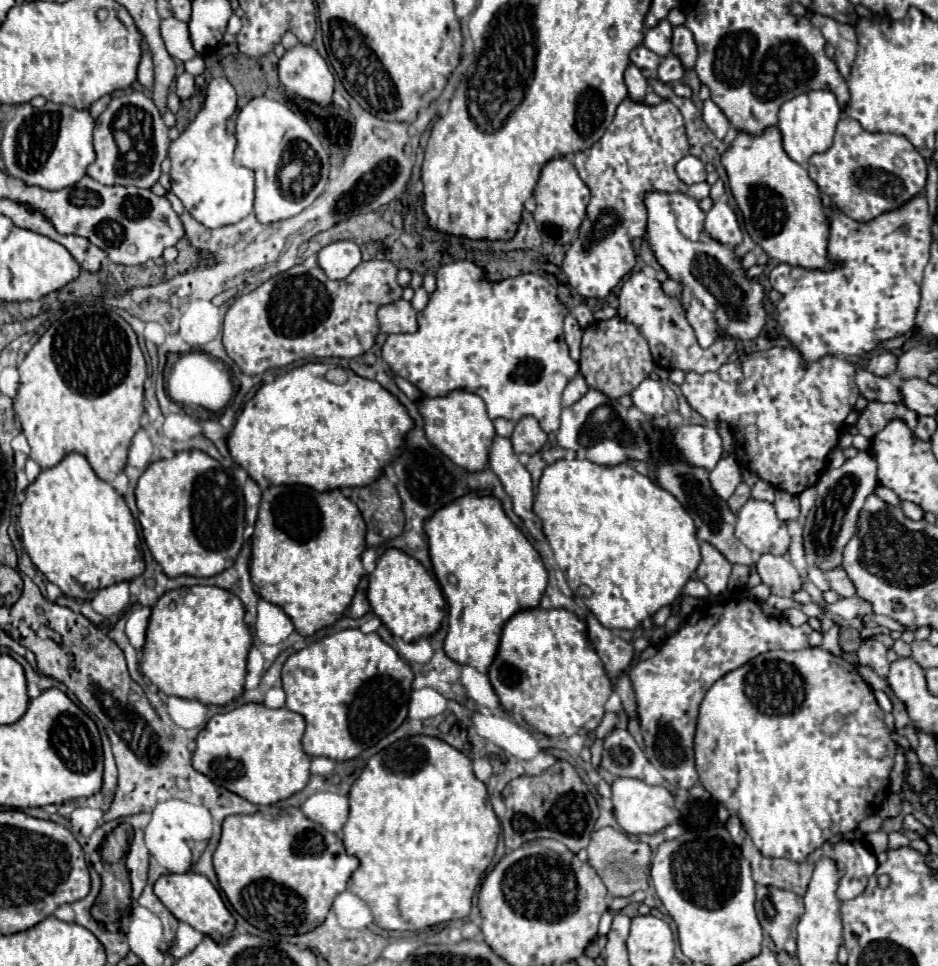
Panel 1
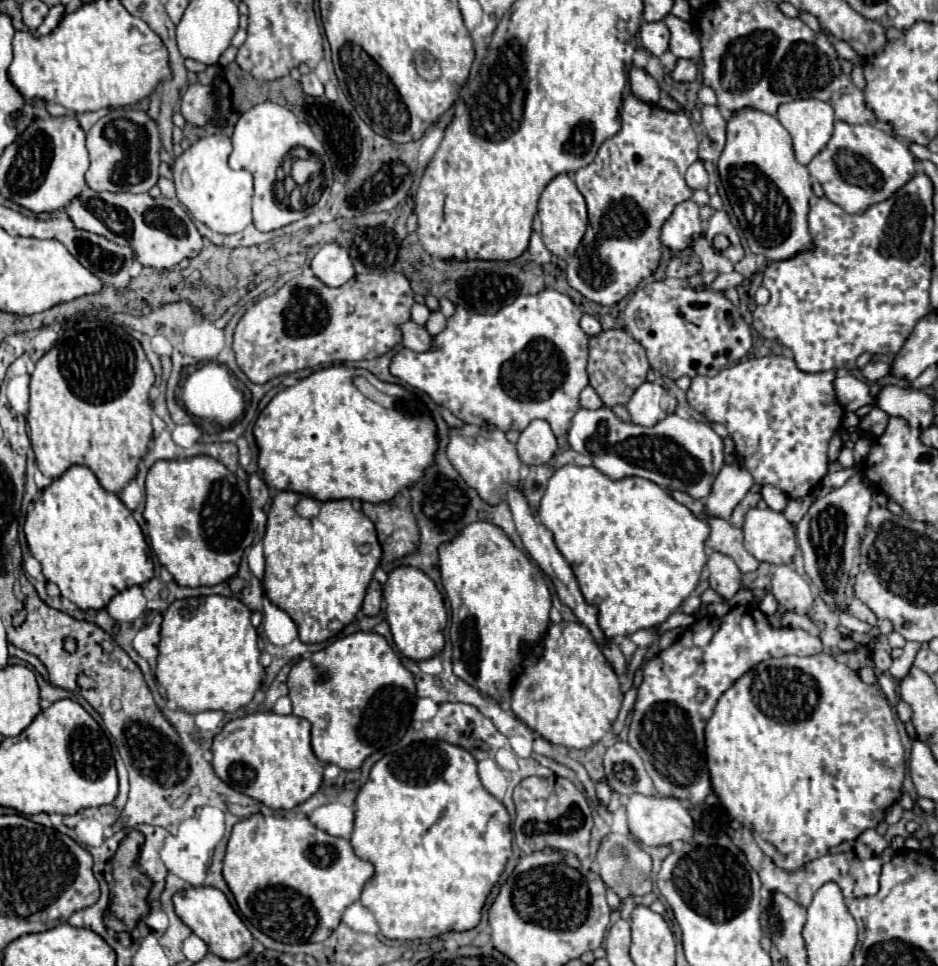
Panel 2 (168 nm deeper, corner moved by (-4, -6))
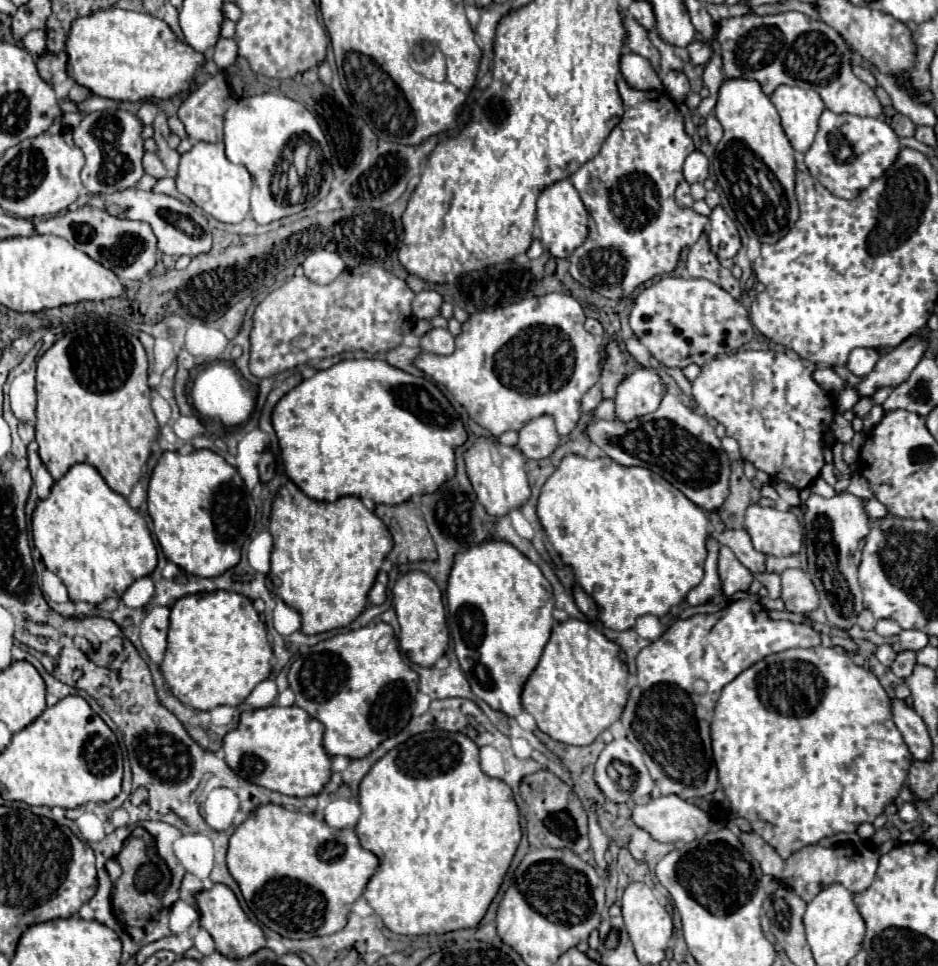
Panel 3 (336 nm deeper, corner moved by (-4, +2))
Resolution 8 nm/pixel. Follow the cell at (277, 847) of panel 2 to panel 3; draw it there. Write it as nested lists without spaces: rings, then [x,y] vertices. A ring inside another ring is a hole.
[[[276,804],[258,806],[246,822],[234,830],[226,862],[254,916],[284,938],[328,936],[342,930],[348,922],[352,904],[362,896],[368,880],[378,868],[378,858],[360,846],[354,830],[336,830],[312,814],[290,812]]]

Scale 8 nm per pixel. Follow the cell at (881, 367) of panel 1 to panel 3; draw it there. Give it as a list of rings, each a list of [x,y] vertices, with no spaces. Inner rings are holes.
[[[854,348],[854,350],[850,352],[850,356],[848,356],[846,368],[848,368],[852,374],[864,378],[864,376],[870,374],[870,370],[876,366],[878,358],[880,358],[880,356],[878,356],[878,352],[876,352],[874,348]]]

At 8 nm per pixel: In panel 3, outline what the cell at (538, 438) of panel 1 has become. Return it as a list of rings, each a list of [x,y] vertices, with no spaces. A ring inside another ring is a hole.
[[[540,416],[528,422],[518,434],[520,434],[520,440],[516,446],[526,458],[534,458],[534,460],[548,458],[560,442],[554,420],[550,416]]]

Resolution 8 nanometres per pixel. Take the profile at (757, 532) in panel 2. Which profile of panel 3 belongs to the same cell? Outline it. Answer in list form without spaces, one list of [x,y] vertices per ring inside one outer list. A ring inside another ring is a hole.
[[[754,504],[746,510],[746,532],[758,552],[770,556],[792,556],[802,546],[802,526],[794,512],[780,512]]]

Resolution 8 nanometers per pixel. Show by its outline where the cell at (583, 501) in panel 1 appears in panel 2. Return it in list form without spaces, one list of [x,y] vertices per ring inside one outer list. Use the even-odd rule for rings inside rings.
[[[562,466],[548,480],[538,520],[554,534],[554,542],[558,540],[558,550],[570,564],[586,602],[598,608],[606,638],[630,636],[636,630],[662,624],[694,592],[708,560],[704,552],[704,540],[710,534],[708,524],[670,498],[664,488],[638,476],[610,480],[594,466]]]

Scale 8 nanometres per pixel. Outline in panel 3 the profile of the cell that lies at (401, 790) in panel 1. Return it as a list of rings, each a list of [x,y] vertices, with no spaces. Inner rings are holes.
[[[434,730],[434,732],[422,732],[412,738],[408,738],[404,744],[392,748],[384,758],[380,758],[370,772],[362,778],[360,782],[360,808],[362,816],[356,824],[356,834],[360,844],[374,852],[380,860],[380,866],[376,874],[370,878],[364,898],[372,906],[372,910],[384,920],[384,926],[396,934],[408,934],[408,936],[424,936],[424,934],[446,934],[452,930],[462,930],[462,928],[474,928],[486,914],[490,902],[494,900],[508,868],[510,862],[518,850],[522,830],[520,830],[520,812],[516,806],[516,800],[512,796],[510,786],[504,780],[490,778],[482,772],[480,768],[480,758],[478,758],[478,746],[466,738],[466,734],[450,734],[446,730]]]

